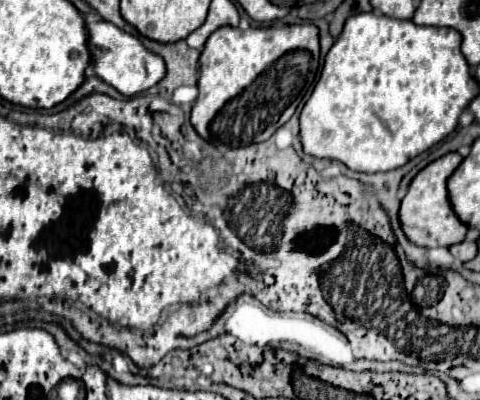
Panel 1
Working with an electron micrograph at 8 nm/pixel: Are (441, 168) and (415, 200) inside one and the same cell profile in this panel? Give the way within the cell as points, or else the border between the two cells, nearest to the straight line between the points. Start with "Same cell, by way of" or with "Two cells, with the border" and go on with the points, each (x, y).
Same cell, by way of (435, 198)

